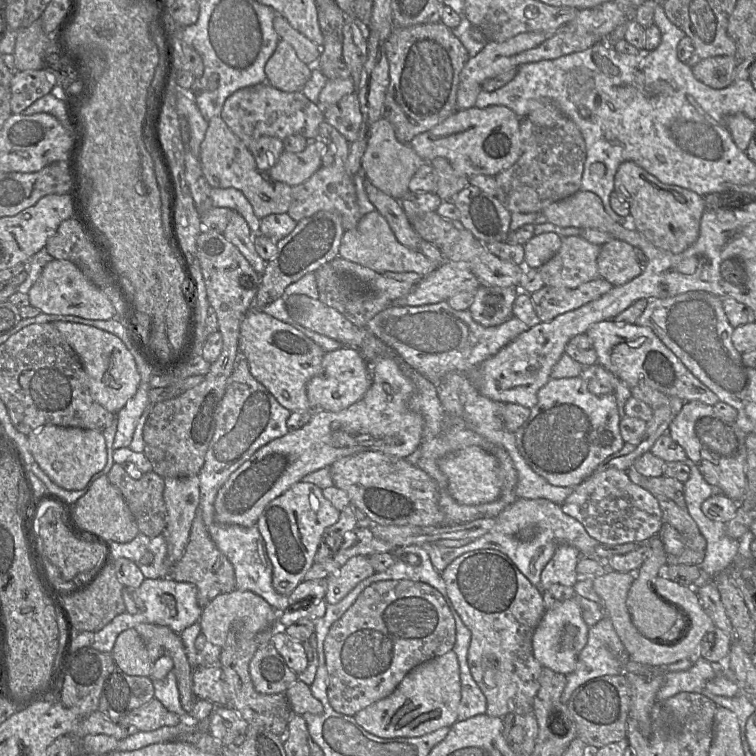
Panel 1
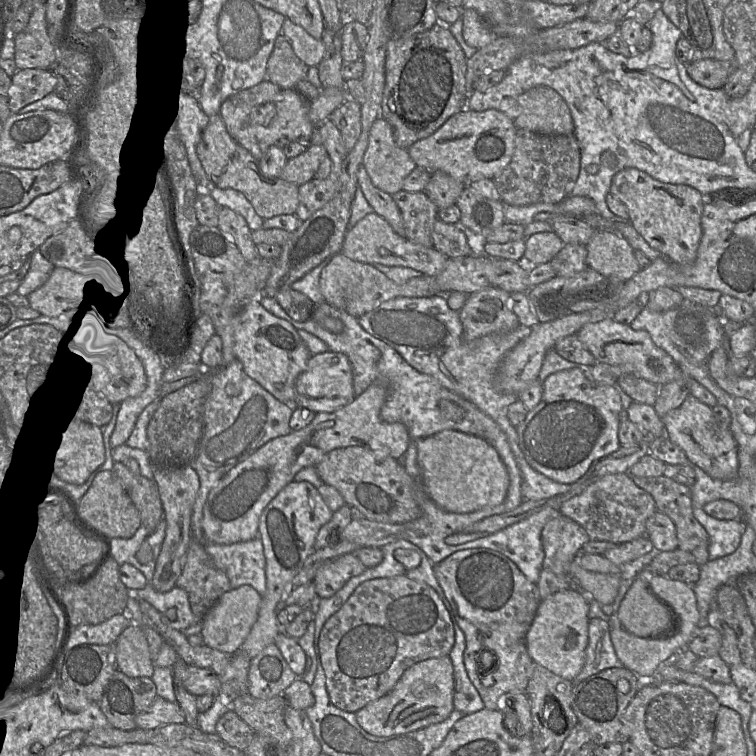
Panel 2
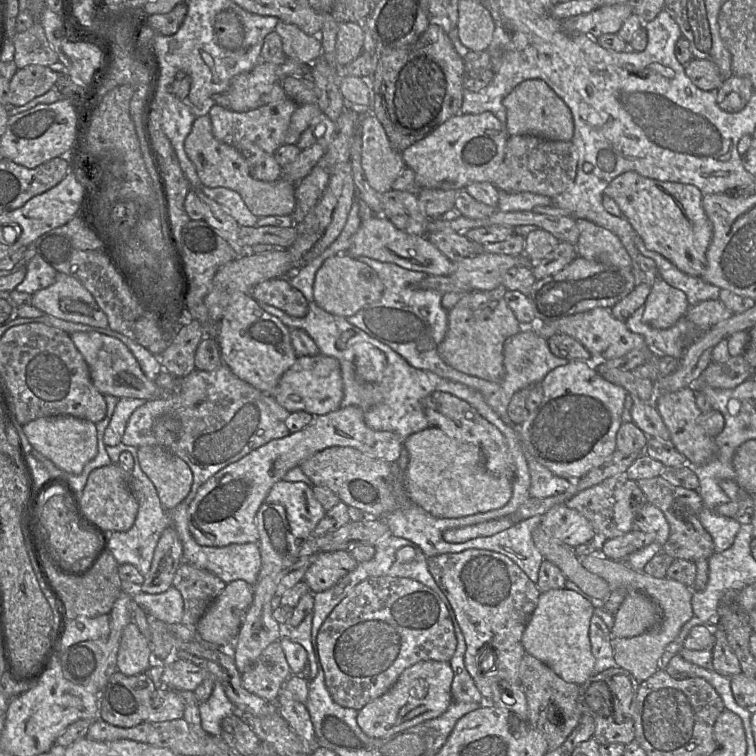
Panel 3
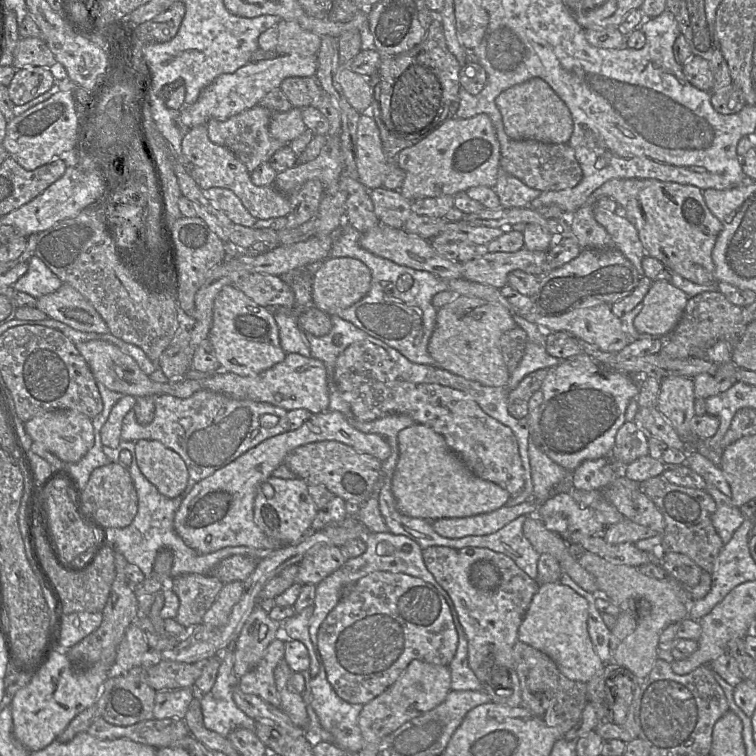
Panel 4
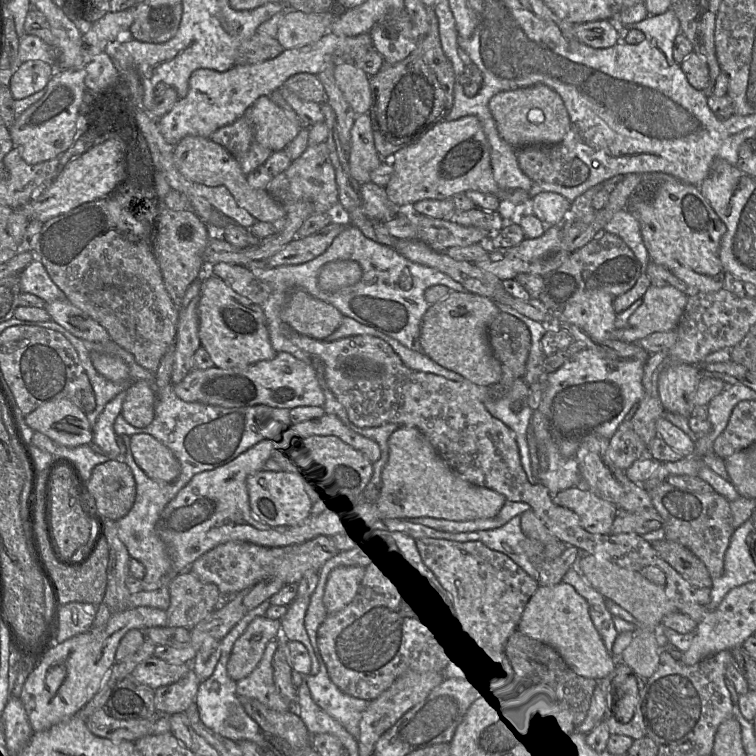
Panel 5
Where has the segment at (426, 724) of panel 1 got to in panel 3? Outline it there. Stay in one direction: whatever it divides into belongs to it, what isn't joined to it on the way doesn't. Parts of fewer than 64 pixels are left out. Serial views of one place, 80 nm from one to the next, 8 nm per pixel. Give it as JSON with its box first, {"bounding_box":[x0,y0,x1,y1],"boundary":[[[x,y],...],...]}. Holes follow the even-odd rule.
{"bounding_box":[357,661,452,738],"boundary":[[[419,661],[405,669],[392,687],[358,711],[357,723],[369,737],[383,738],[443,714],[452,702],[449,662]]]}

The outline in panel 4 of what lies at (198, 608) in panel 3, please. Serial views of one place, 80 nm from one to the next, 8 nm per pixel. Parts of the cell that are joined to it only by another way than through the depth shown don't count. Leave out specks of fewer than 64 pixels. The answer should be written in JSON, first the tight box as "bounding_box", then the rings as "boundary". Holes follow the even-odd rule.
{"bounding_box":[169,574,224,628],"boundary":[[[184,574],[169,581],[179,599],[175,620],[186,628],[202,623],[202,619],[224,586],[212,575]]]}

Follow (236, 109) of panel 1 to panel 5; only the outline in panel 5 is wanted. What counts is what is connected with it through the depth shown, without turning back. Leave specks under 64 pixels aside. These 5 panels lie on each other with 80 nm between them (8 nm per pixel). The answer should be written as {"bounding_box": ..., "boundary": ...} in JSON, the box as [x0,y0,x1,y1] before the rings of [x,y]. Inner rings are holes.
{"bounding_box":[209,114,273,175],"boundary":[[[245,114],[217,129],[209,138],[232,154],[246,175],[263,165],[273,152],[257,142],[253,122]]]}

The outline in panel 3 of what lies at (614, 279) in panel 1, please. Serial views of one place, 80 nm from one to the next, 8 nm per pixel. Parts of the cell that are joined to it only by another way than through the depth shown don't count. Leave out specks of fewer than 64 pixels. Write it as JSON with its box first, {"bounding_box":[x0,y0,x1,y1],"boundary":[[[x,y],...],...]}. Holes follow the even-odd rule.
{"bounding_box":[576,219,632,268],"boundary":[[[576,219],[579,237],[577,255],[590,261],[632,268],[632,260],[620,239],[611,231],[587,219]]]}

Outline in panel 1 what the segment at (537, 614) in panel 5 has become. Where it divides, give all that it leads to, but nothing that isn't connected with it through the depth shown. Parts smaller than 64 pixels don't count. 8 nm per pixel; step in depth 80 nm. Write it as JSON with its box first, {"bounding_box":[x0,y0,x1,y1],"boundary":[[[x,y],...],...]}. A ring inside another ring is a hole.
{"bounding_box":[532,598,589,676],"boundary":[[[571,598],[560,602],[544,611],[532,637],[533,656],[543,668],[566,676],[576,666],[578,655],[587,643],[588,631],[589,626],[582,618],[576,600]]]}

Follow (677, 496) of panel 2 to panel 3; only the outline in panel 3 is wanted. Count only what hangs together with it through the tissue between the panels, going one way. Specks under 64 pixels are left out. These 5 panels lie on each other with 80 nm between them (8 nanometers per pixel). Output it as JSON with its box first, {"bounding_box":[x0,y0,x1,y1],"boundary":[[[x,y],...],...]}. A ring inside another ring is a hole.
{"bounding_box":[637,475,715,562],"boundary":[[[660,475],[639,479],[637,484],[648,502],[659,508],[669,523],[669,538],[662,546],[661,551],[674,559],[680,558],[694,562],[699,559],[709,559],[715,553],[713,539],[699,519],[700,511],[703,508],[703,500],[697,490],[673,485]]]}

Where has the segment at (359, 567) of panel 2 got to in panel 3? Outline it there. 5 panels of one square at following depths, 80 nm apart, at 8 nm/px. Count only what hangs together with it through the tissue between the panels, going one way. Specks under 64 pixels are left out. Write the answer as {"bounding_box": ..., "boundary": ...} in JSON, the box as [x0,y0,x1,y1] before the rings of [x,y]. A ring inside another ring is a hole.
{"bounding_box":[303,550,358,593],"boundary":[[[346,550],[323,551],[307,569],[303,581],[313,593],[325,591],[354,570],[358,561]]]}

